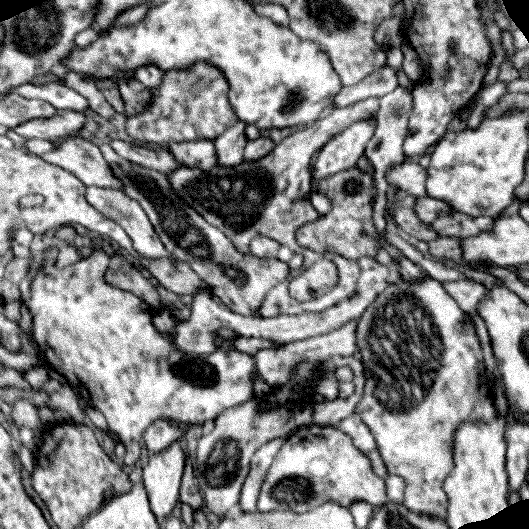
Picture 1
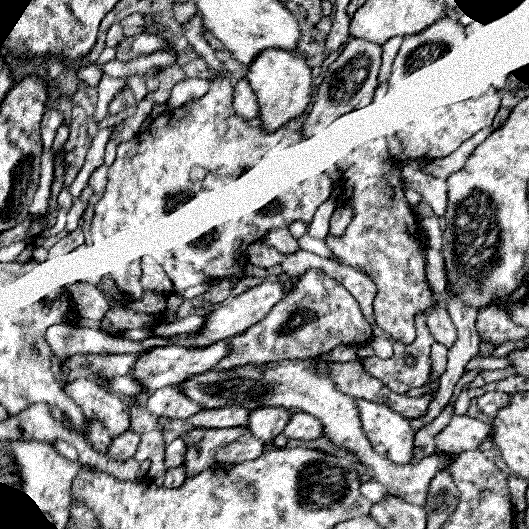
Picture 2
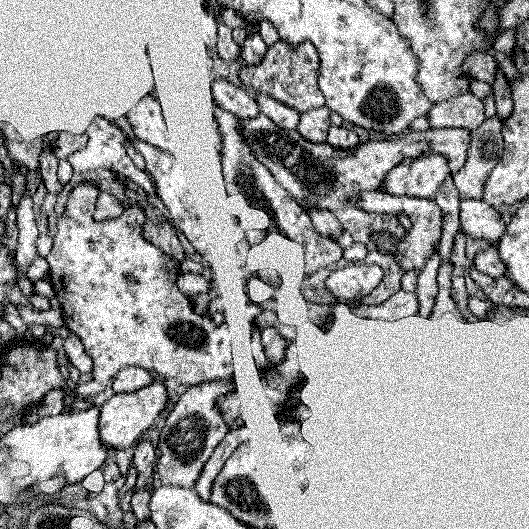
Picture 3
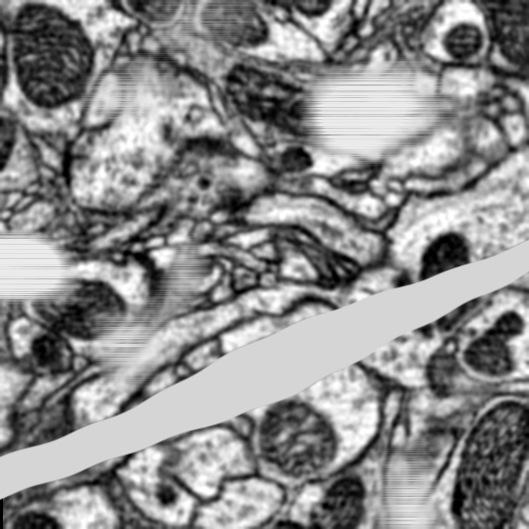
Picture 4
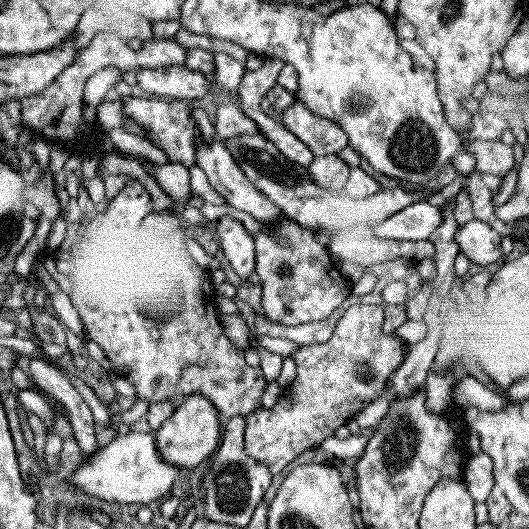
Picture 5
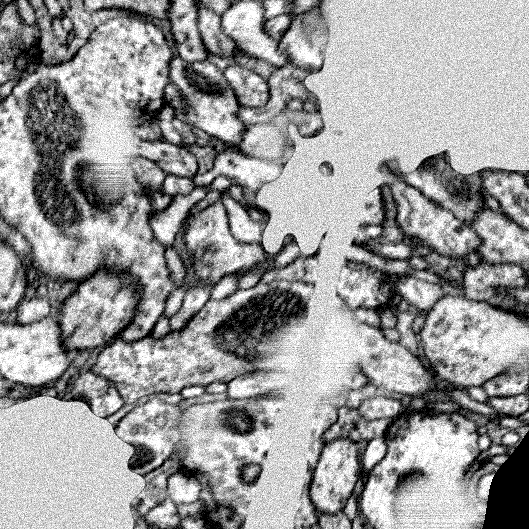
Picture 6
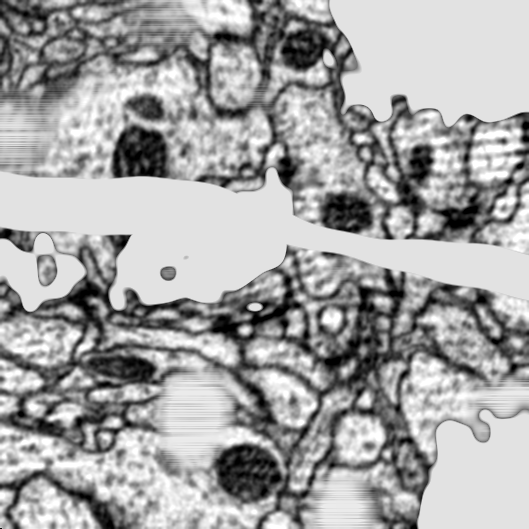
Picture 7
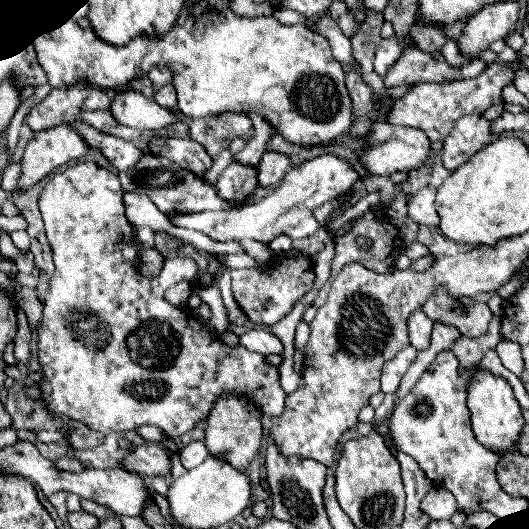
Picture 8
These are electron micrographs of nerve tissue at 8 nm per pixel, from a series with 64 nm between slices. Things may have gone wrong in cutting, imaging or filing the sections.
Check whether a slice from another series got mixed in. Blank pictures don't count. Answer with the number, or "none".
4

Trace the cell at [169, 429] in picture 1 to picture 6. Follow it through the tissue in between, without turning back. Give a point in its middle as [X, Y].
[29, 313]

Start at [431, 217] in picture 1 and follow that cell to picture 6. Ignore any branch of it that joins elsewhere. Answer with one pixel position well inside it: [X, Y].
[420, 294]

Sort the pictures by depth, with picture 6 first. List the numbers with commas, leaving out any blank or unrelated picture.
6, 8, 7, 5, 2, 3, 1

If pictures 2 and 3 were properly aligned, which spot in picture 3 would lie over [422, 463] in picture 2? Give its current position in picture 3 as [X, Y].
[454, 168]

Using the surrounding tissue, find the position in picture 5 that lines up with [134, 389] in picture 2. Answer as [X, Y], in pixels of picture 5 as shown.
[200, 116]

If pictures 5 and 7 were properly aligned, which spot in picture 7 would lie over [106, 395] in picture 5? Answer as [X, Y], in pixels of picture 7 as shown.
[147, 28]

